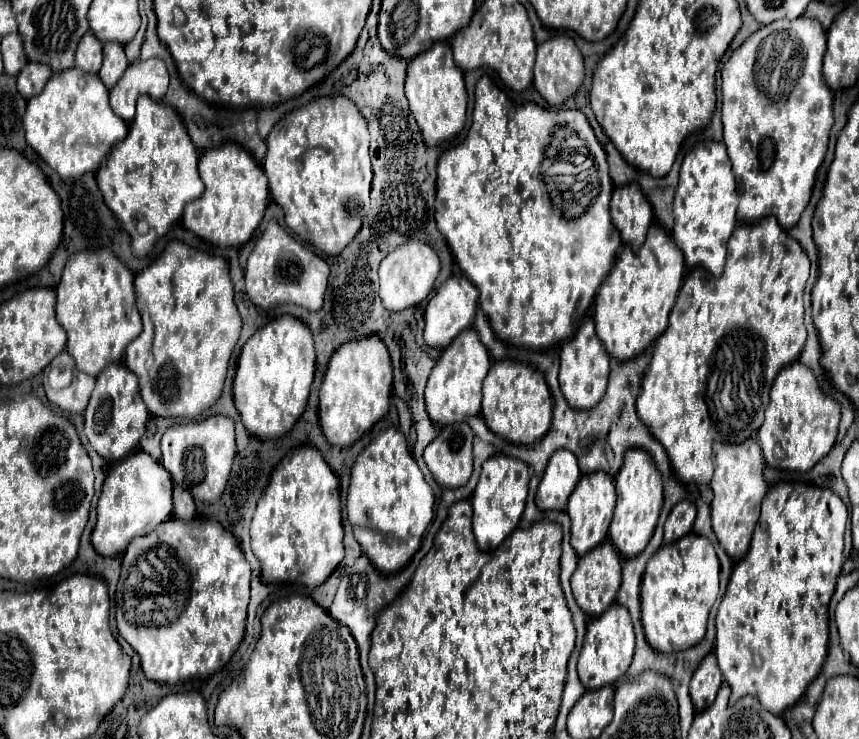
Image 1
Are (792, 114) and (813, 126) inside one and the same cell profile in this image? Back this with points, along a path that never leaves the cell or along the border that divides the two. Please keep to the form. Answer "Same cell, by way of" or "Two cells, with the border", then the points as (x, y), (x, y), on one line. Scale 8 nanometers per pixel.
Same cell, by way of (803, 124)

